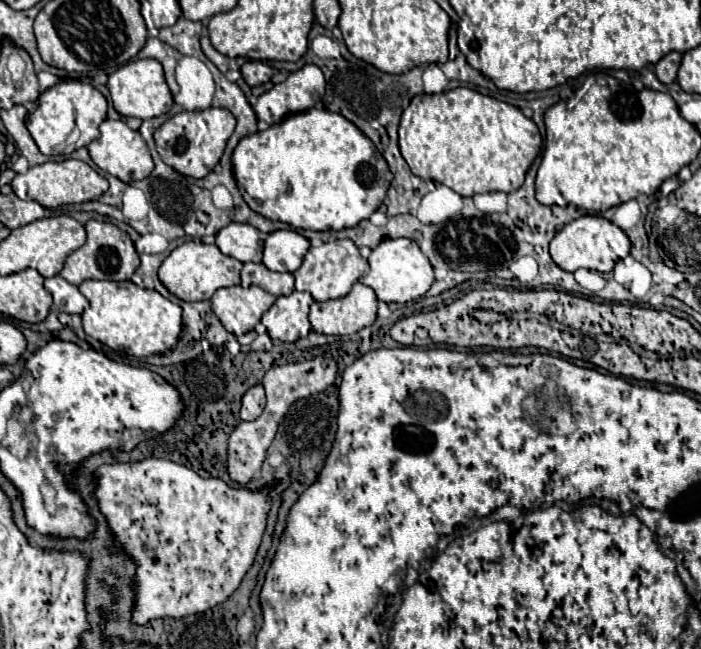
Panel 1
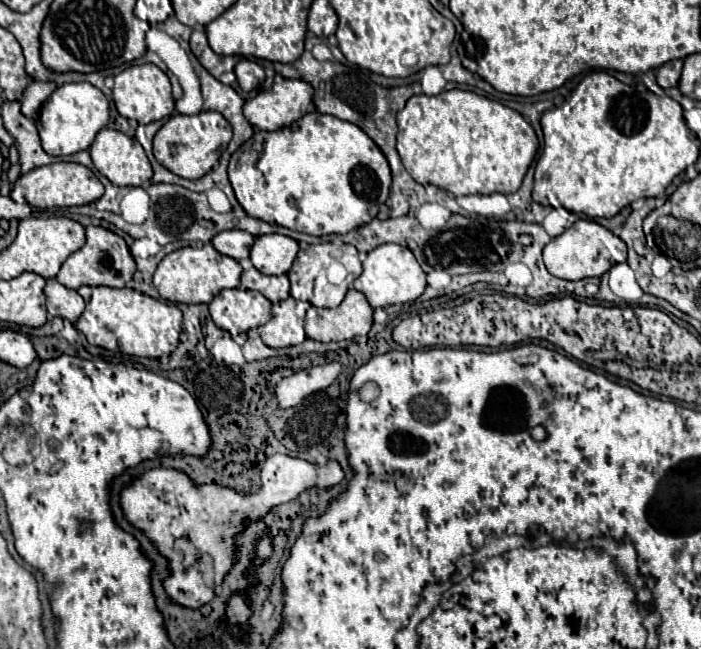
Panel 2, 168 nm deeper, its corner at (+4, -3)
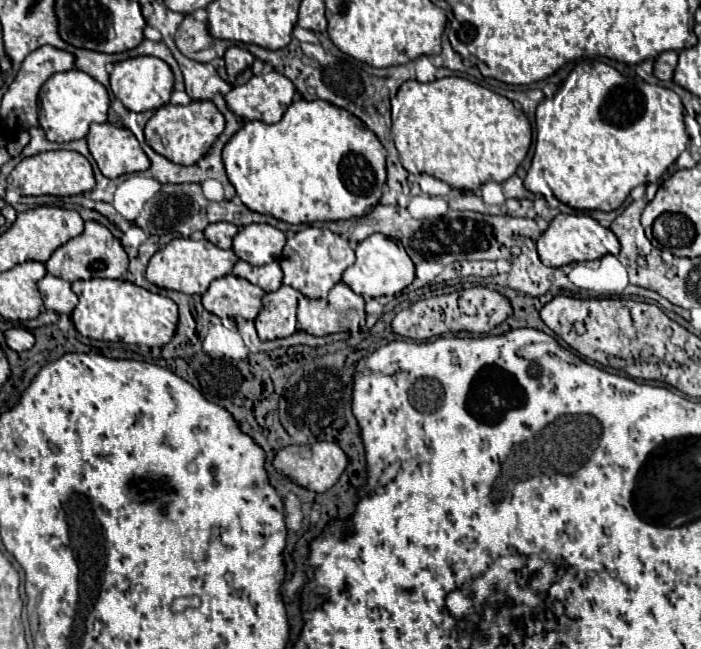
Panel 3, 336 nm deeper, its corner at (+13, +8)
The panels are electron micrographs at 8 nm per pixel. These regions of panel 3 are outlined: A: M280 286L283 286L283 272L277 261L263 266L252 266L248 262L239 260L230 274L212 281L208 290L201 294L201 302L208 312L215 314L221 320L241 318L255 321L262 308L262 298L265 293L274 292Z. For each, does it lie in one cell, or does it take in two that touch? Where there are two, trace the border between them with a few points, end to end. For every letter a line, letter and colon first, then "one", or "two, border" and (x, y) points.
A: two, border (231, 273), (256, 284), (265, 292)

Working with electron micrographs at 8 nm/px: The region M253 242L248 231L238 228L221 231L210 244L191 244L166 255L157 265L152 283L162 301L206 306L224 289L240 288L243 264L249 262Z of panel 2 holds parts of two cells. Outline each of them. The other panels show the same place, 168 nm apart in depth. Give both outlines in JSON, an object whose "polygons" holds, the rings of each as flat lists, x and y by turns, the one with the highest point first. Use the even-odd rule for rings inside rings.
{"polygons":[[[233,228,215,235,211,243,221,255,227,255,227,257,232,257,232,259,245,264,249,262,253,242,254,238,251,233]],[[191,244,166,255,157,265,152,283,162,301,172,304,202,304,206,306,224,289,240,288,243,263,221,255,210,244]]]}

